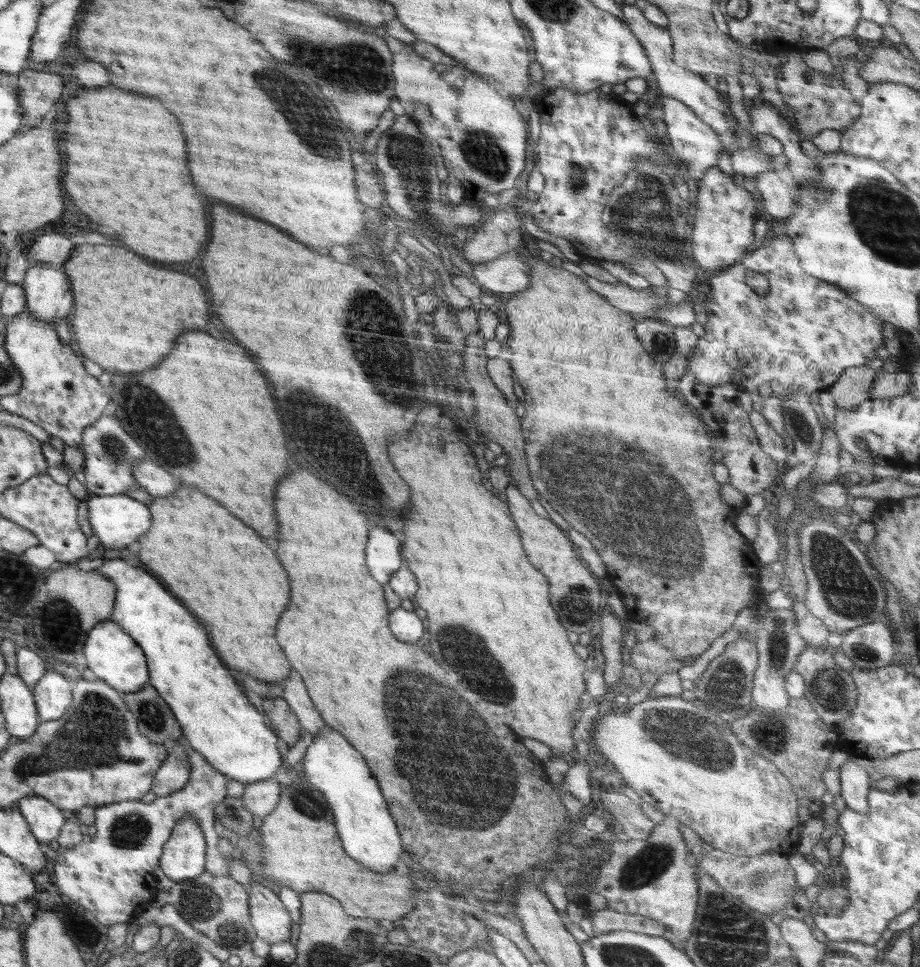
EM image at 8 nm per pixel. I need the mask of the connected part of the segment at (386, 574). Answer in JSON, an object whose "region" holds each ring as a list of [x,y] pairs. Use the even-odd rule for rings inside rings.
{"region":[[[386,528],[370,530],[366,544],[366,566],[374,580],[385,585],[404,563],[400,554],[400,542],[392,532],[388,532]]]}

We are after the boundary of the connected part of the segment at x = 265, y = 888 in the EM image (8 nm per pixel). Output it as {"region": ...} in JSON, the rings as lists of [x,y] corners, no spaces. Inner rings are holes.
{"region":[[[259,881],[248,884],[250,920],[258,939],[271,945],[289,941],[292,932],[290,913],[280,901],[277,890]]]}

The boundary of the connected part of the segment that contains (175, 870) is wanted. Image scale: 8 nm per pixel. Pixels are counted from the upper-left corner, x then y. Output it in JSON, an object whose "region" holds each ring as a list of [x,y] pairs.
{"region":[[[186,815],[181,818],[176,826],[173,826],[172,834],[163,844],[163,851],[159,858],[160,868],[164,874],[178,885],[187,879],[198,878],[205,870],[206,862],[206,843],[204,833],[200,828],[197,818],[192,815]]]}

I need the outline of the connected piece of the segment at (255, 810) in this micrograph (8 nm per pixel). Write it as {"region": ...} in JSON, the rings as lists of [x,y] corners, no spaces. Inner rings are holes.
{"region":[[[277,779],[259,780],[244,784],[245,791],[240,797],[244,806],[256,816],[268,816],[278,804],[281,785]]]}

